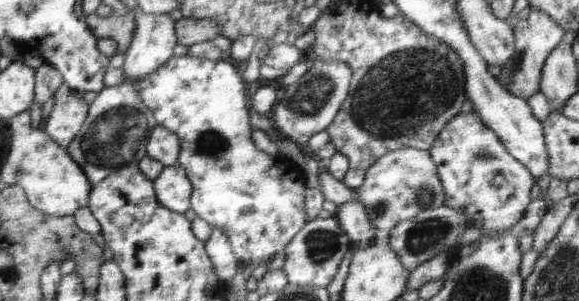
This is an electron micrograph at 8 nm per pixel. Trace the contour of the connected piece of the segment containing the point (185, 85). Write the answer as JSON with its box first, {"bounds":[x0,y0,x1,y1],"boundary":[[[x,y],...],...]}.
{"bounds":[103,54,309,270],"boundary":[[[188,54],[186,55],[173,55],[168,62],[164,65],[159,66],[158,70],[154,70],[154,73],[146,78],[142,78],[142,82],[130,83],[126,80],[122,72],[122,67],[115,68],[109,66],[108,70],[104,74],[103,84],[105,87],[131,87],[137,92],[139,99],[152,111],[154,118],[158,125],[171,130],[174,134],[178,135],[180,139],[180,154],[177,158],[177,164],[182,166],[185,170],[188,180],[192,183],[193,191],[190,197],[191,209],[196,213],[196,217],[205,220],[212,228],[220,227],[220,230],[228,237],[232,250],[237,256],[240,262],[240,267],[246,268],[250,266],[254,270],[257,266],[268,265],[272,254],[282,250],[285,246],[294,238],[294,235],[304,227],[309,218],[305,212],[305,192],[306,192],[306,176],[304,170],[297,165],[292,163],[286,158],[280,158],[279,156],[268,155],[264,151],[260,151],[254,142],[250,138],[252,128],[250,127],[250,121],[248,118],[248,101],[246,100],[247,89],[246,82],[243,79],[241,70],[227,58],[220,60],[210,60],[207,58],[193,57]]]}

